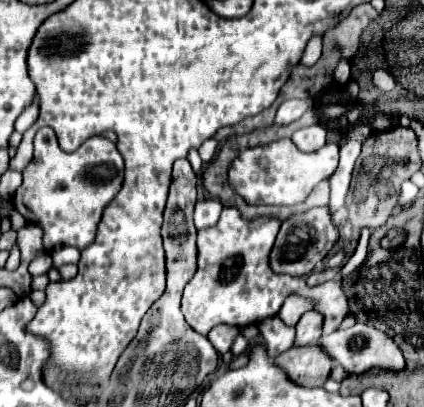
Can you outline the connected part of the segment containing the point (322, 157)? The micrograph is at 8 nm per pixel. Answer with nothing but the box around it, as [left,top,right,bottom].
[228,139,336,205]

